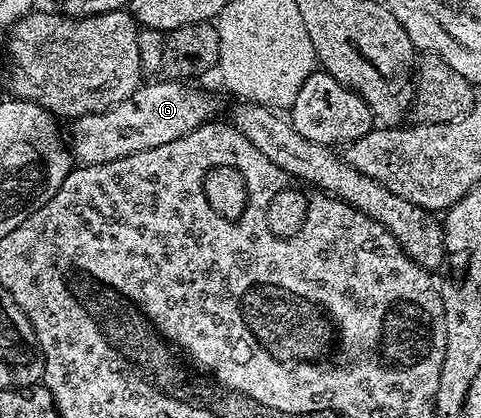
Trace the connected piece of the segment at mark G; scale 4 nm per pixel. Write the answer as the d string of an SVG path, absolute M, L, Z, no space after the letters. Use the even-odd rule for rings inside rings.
M150 80L139 86L132 96L128 96L128 100L99 114L86 114L77 119L73 123L73 157L87 166L99 166L105 162L120 160L124 156L132 156L136 152L144 152L148 148L160 148L160 144L172 144L172 140L180 140L180 136L188 136L188 132L200 129L205 122L215 117L214 102L208 95L201 94L190 86L181 86L182 84L178 80Z

